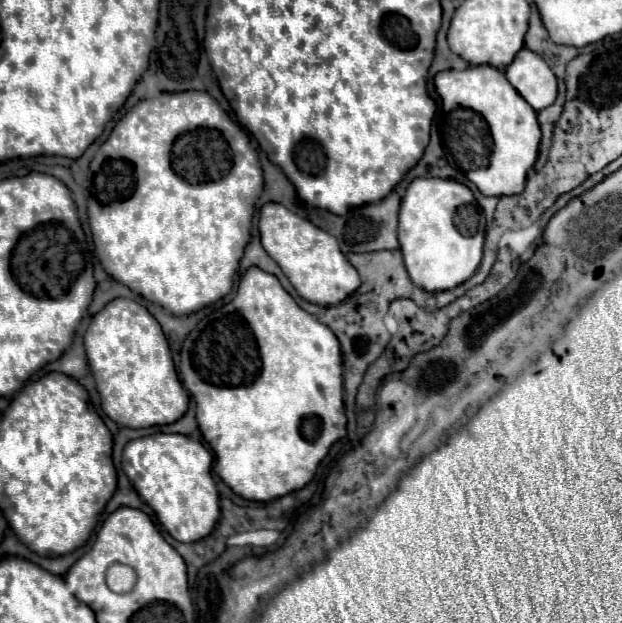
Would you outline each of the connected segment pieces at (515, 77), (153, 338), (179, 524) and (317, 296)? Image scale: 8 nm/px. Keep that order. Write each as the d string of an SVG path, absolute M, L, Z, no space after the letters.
M523 48L517 58L507 66L507 78L513 88L539 112L551 106L557 98L557 78L547 62Z
M129 298L111 300L101 312L93 316L85 332L85 350L91 374L97 384L97 392L101 396L101 408L113 422L127 428L147 428L157 424L173 424L187 412L189 394L175 372L167 338L159 322L147 312L145 306Z
M151 434L131 440L123 450L123 472L139 496L155 510L159 522L179 542L197 542L215 528L219 494L211 478L211 452L183 434Z
M267 202L261 208L259 232L263 248L279 264L297 294L307 302L319 306L333 306L343 302L361 286L359 274L341 252L337 238L313 226L309 220L297 216L295 212L287 210L283 204Z

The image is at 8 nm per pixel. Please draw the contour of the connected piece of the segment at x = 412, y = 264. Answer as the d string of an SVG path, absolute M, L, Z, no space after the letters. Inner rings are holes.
M415 178L409 184L399 210L397 238L401 244L407 272L415 286L427 292L441 292L459 286L461 282L469 280L475 274L483 256L485 232L475 234L479 212L477 206L473 206L473 202L475 202L473 192L465 184L455 180ZM453 214L455 214L455 224L453 224Z

